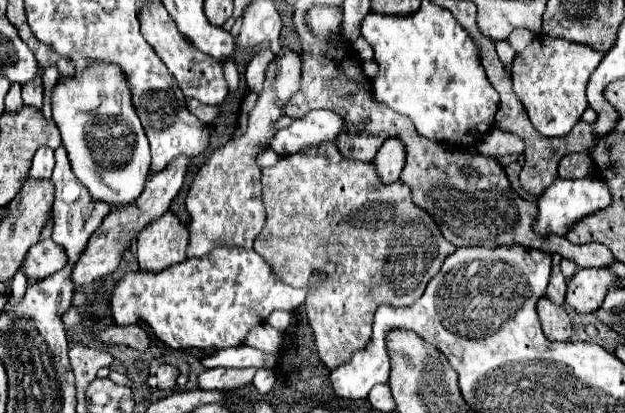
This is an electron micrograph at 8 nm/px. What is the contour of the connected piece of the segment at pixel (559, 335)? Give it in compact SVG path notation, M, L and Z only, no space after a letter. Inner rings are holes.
M548 297L538 301L538 315L542 321L542 331L548 341L568 341L572 335L572 323L564 307L554 305Z

